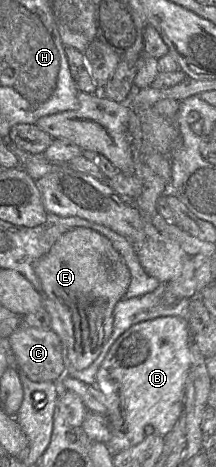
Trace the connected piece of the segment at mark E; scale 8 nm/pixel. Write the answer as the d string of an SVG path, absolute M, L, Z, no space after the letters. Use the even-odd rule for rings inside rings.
M76 228L61 236L50 251L35 262L34 269L64 325L71 365L76 370L87 368L112 333L112 314L130 284L129 269L110 241L88 228Z

